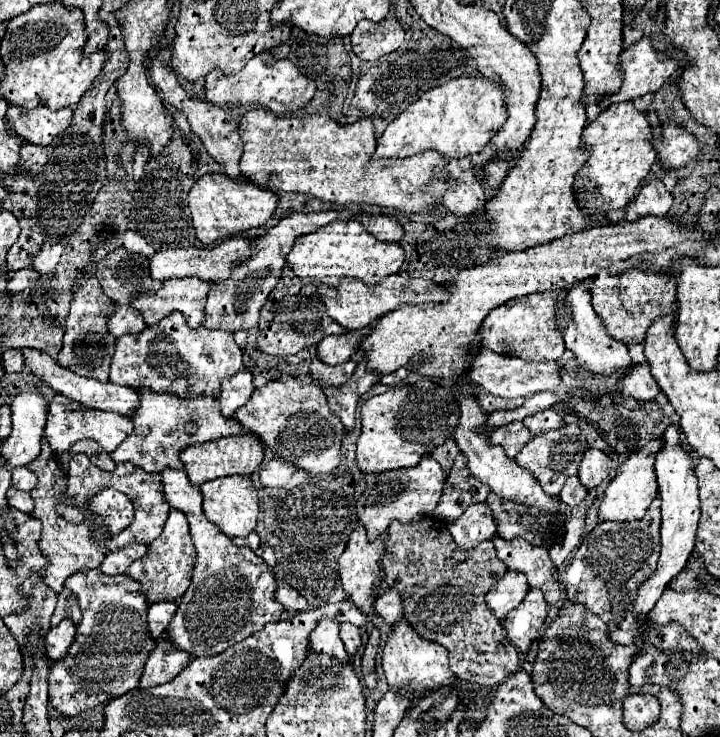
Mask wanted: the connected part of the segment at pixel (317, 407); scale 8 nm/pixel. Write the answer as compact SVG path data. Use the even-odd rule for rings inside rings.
M293 377L267 381L235 411L235 417L247 431L255 433L267 449L271 449L275 459L287 461L311 475L331 473L339 465L339 449L345 431L339 417L329 409L327 397L319 385L305 385Z

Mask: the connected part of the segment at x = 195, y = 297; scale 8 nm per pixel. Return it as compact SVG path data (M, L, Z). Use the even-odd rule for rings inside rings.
M187 277L163 281L163 287L151 295L139 295L131 301L131 307L141 311L147 325L159 323L167 313L179 311L185 315L187 323L195 329L203 327L205 321L205 299L209 293L209 283Z

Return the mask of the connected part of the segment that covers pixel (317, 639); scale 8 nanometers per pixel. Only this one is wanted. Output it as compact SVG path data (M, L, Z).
M323 619L309 639L311 639L311 651L335 657L339 663L351 663L351 657L347 655L345 645L339 639L339 623Z

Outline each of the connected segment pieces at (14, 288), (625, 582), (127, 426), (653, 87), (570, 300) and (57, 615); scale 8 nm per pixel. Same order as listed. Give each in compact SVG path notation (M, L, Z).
M27 267L27 269L15 271L11 275L11 279L7 281L7 289L9 289L9 293L19 293L19 291L23 291L27 287L33 287L37 279L39 279L37 271L33 271L31 267Z
M659 497L653 499L649 511L641 521L631 523L611 523L603 521L599 523L589 535L585 535L577 547L577 553L565 567L561 575L561 583L565 585L567 599L571 603L579 603L587 607L591 613L601 617L609 627L609 639L617 645L631 645L635 637L649 635L649 641L653 641L661 649L685 649L693 651L697 649L697 643L679 627L679 625L667 625L667 627L651 627L647 631L645 619L637 619L631 613L631 601L635 595L635 589L651 575L651 571L657 565L659 559L659 527L661 527L661 501Z
M57 393L53 397L53 401L49 403L49 415L47 415L47 427L45 427L45 439L49 441L49 445L53 447L53 451L59 453L67 453L69 447L81 439L95 439L107 453L115 451L115 447L133 431L133 423L129 417L113 413L113 411L95 411L95 409L87 409L75 401L71 401L69 397L63 397L61 393Z
M643 35L633 47L621 53L621 69L625 73L619 93L605 97L599 107L605 109L611 103L633 101L645 93L655 93L661 85L679 69L679 61L657 51L649 35Z
M581 281L579 285L571 287L567 291L567 297L559 303L559 313L557 313L557 323L559 323L559 331L563 333L563 341L565 347L569 351L573 351L573 355L577 357L579 365L599 373L599 375L611 375L617 369L623 369L627 365L631 365L631 357L627 351L627 345L609 337L601 319L597 317L597 313L591 307L591 289L587 287L587 281Z
M59 601L59 607L53 611L51 617L51 625L59 625L63 619L71 619L77 625L77 617L81 617L81 609L77 605L77 601Z

